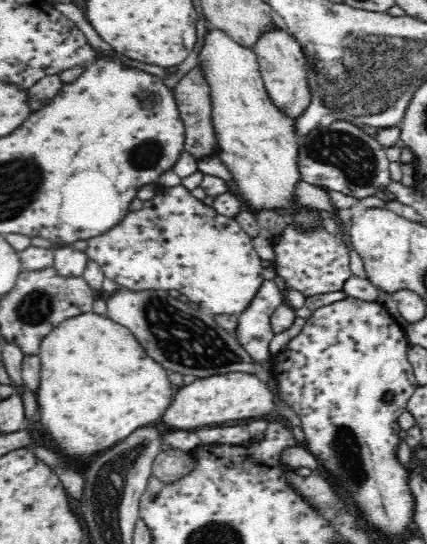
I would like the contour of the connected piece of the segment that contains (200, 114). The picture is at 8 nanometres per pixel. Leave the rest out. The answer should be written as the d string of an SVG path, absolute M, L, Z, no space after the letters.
M198 65L191 69L180 80L180 84L175 88L173 94L176 97L178 111L184 124L185 143L184 147L188 153L191 153L197 160L206 155L218 156L218 140L212 128L212 104L211 104L211 89L206 81L204 74Z

